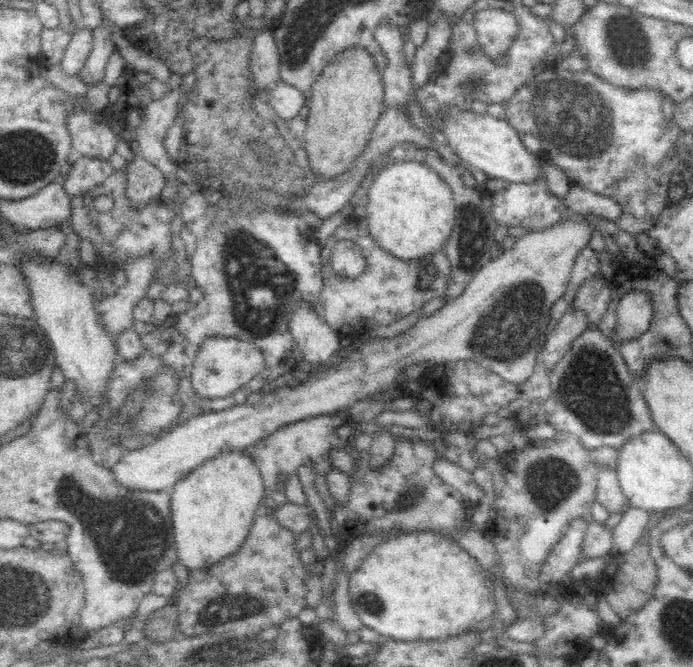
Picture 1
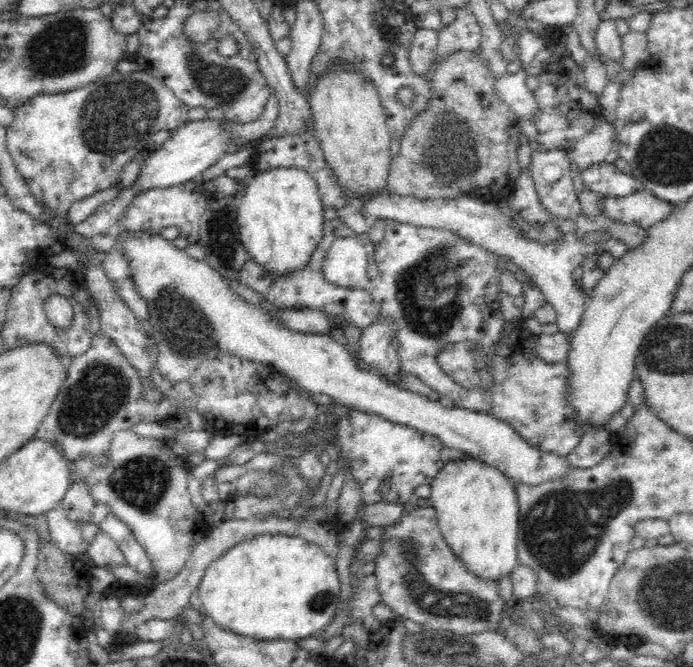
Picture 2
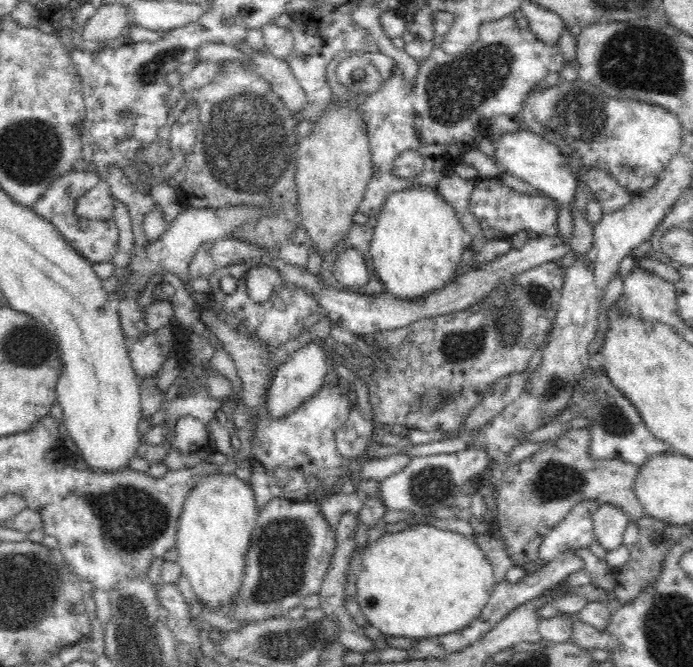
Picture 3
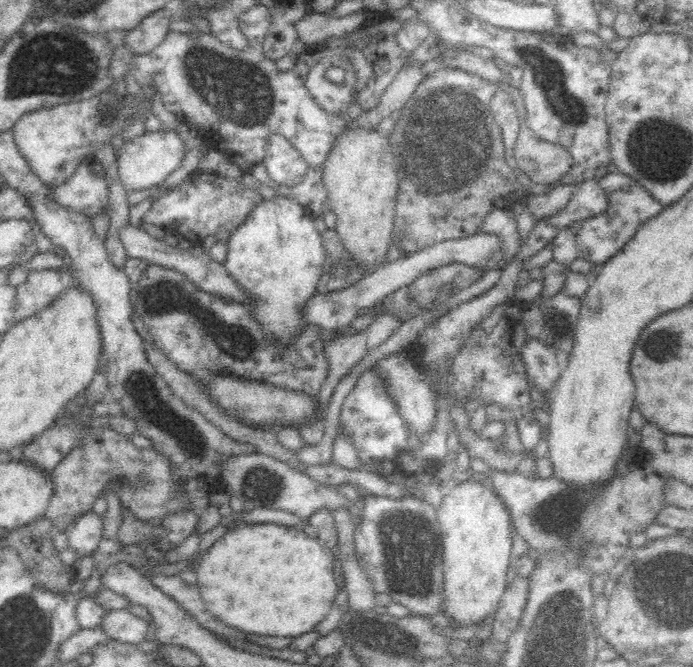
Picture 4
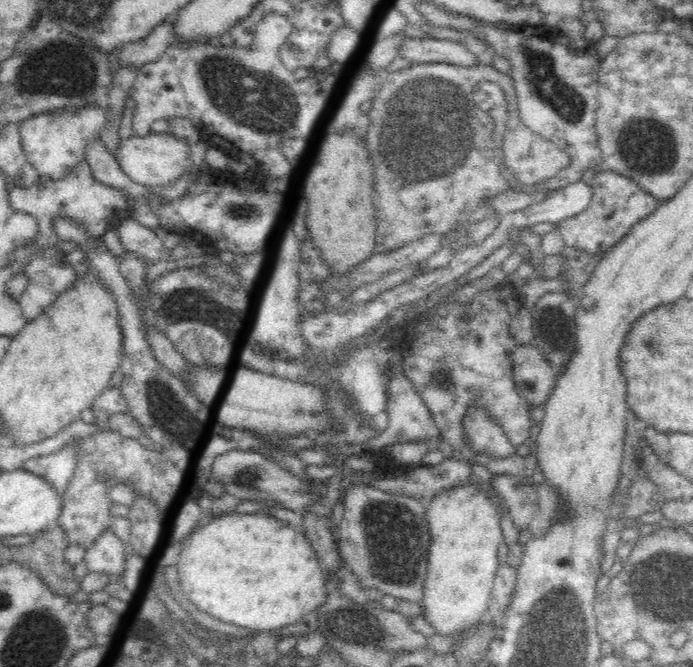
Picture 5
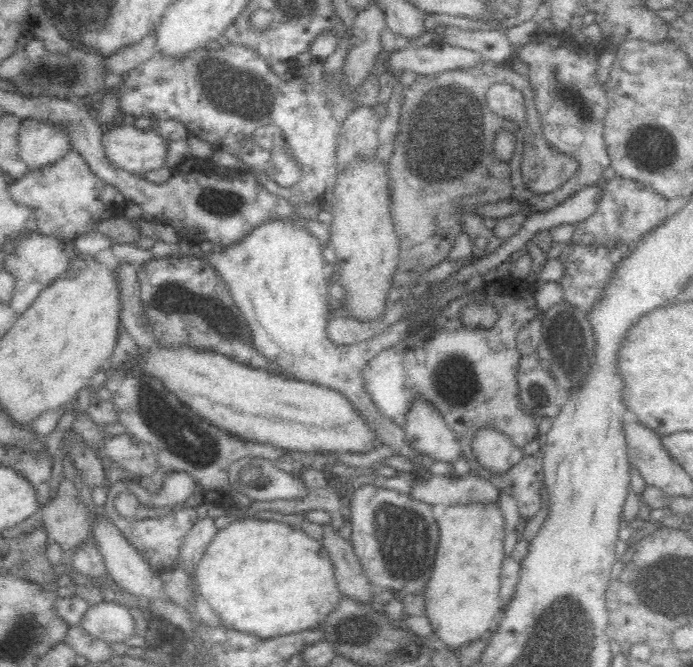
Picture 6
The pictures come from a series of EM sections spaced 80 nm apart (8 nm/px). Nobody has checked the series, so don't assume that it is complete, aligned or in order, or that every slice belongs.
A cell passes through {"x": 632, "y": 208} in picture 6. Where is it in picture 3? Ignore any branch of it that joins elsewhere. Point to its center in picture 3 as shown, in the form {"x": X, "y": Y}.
{"x": 97, "y": 241}

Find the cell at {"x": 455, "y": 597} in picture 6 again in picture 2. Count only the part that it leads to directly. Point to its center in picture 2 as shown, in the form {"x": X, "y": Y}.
{"x": 477, "y": 509}

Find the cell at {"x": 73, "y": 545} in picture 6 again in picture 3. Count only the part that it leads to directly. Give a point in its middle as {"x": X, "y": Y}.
{"x": 534, "y": 495}

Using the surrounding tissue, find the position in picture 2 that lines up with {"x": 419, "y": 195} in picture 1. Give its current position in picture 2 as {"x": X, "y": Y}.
{"x": 273, "y": 195}

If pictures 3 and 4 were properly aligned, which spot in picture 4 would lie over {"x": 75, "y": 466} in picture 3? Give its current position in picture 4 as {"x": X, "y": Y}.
{"x": 617, "y": 466}

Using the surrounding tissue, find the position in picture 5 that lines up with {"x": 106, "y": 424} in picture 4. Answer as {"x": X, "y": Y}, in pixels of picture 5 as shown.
{"x": 123, "y": 432}

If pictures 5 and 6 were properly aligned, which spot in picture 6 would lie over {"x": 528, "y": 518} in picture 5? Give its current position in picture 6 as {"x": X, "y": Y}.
{"x": 535, "y": 521}

